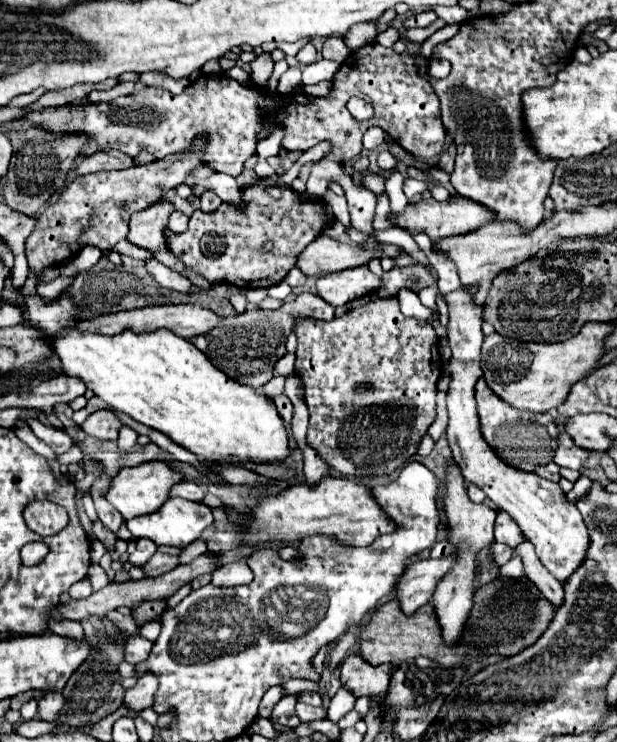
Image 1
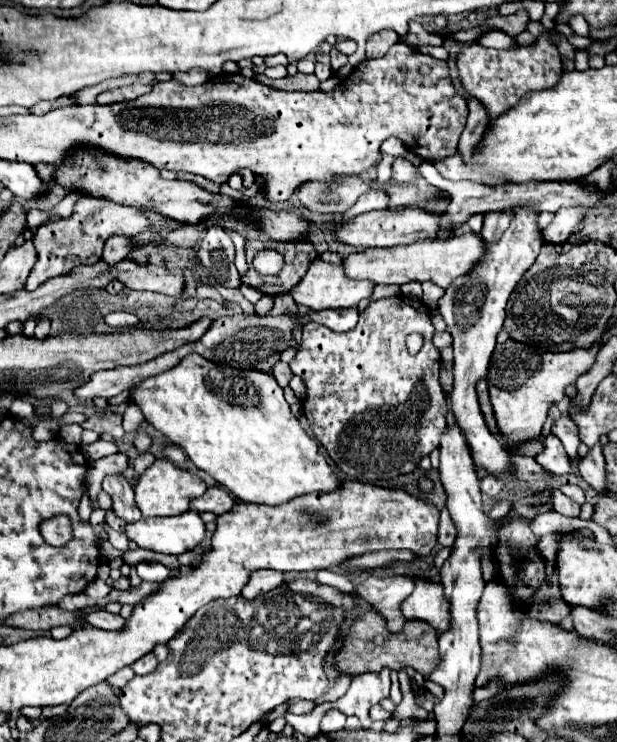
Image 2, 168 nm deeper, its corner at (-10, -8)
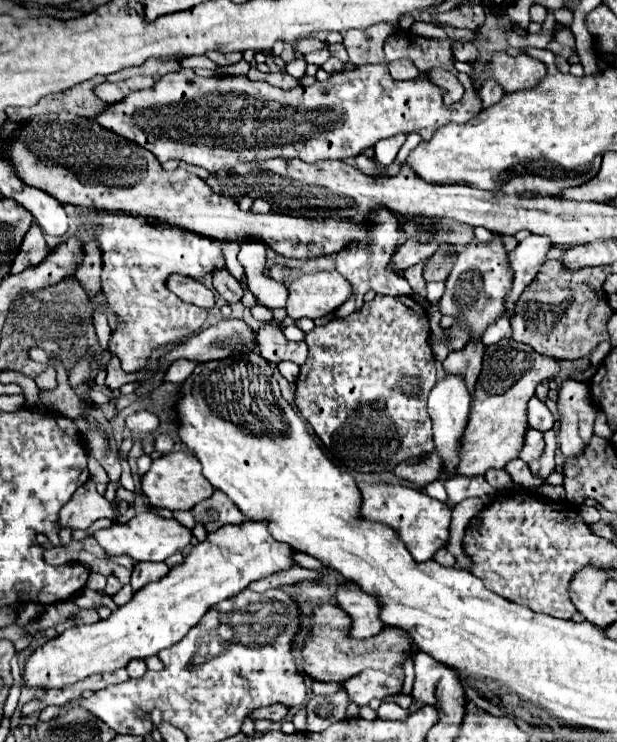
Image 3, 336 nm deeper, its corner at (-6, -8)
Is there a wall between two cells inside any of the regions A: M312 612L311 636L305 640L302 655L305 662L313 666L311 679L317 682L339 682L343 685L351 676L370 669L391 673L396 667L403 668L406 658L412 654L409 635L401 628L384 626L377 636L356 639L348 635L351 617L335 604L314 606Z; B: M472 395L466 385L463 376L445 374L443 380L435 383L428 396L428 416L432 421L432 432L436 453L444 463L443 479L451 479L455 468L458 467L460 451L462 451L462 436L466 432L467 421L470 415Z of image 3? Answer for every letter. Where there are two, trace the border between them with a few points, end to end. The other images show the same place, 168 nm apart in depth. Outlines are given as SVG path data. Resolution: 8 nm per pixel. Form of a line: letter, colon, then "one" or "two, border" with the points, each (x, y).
A: one
B: one

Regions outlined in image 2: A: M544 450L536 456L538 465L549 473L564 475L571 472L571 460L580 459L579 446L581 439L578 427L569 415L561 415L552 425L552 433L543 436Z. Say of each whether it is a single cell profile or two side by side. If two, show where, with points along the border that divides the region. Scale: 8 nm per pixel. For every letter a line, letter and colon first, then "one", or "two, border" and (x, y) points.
A: two, border (551, 433), (556, 436), (572, 459)

